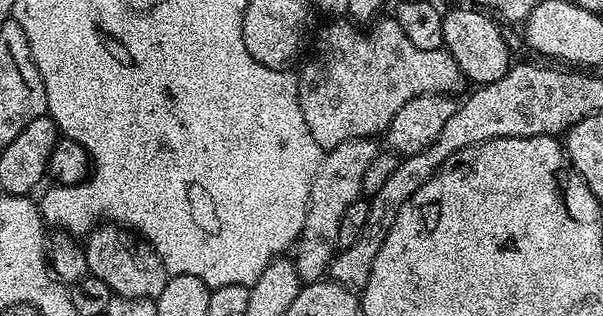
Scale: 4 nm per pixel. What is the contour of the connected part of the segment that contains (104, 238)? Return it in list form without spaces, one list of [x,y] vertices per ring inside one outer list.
[[[101,222],[89,232],[83,247],[89,275],[104,282],[115,295],[156,299],[162,294],[169,278],[165,264],[147,241],[139,240],[129,229],[115,222]]]

